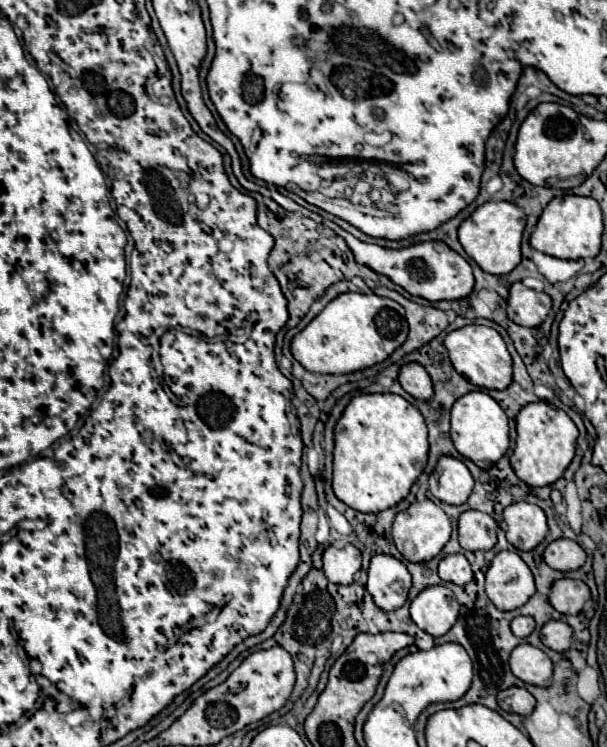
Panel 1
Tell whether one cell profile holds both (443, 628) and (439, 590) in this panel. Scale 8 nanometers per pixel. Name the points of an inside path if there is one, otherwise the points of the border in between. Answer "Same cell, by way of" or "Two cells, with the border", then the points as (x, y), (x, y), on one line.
Same cell, by way of (443, 609)

